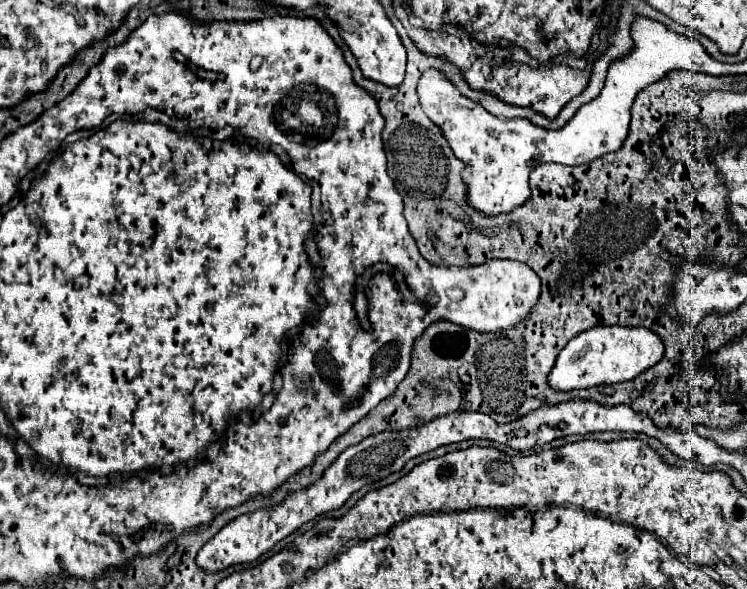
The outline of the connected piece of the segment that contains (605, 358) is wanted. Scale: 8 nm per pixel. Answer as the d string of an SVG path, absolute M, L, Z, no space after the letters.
M593 327L571 339L559 353L549 373L549 385L557 391L587 389L595 385L611 385L631 381L635 375L653 367L663 357L663 341L645 327Z

